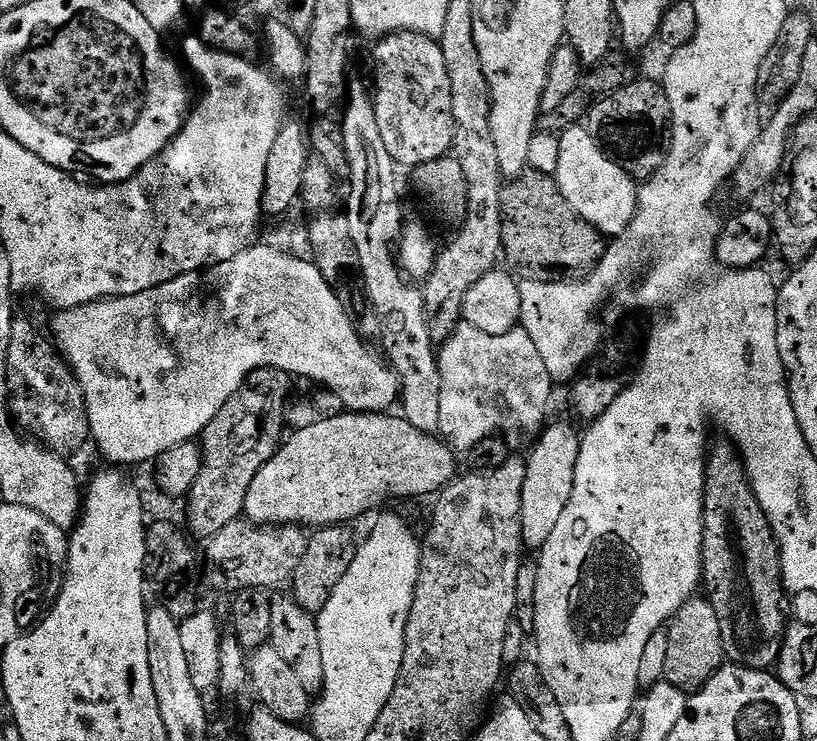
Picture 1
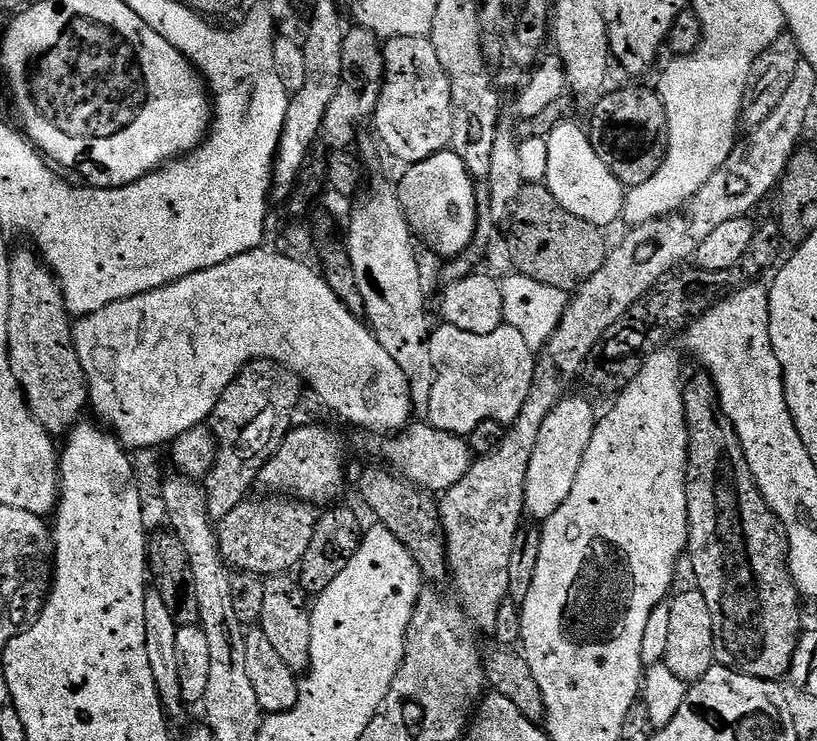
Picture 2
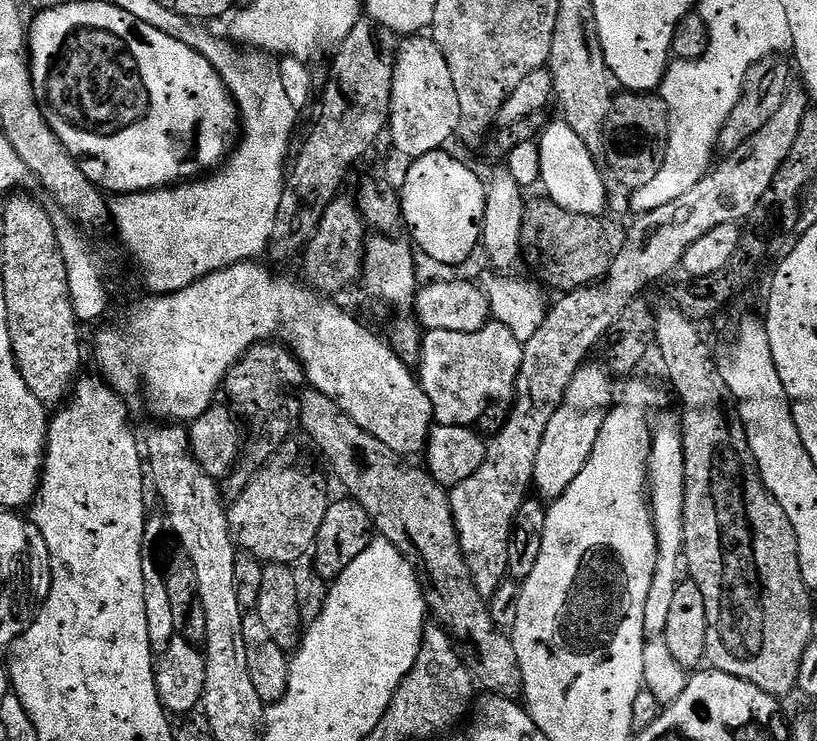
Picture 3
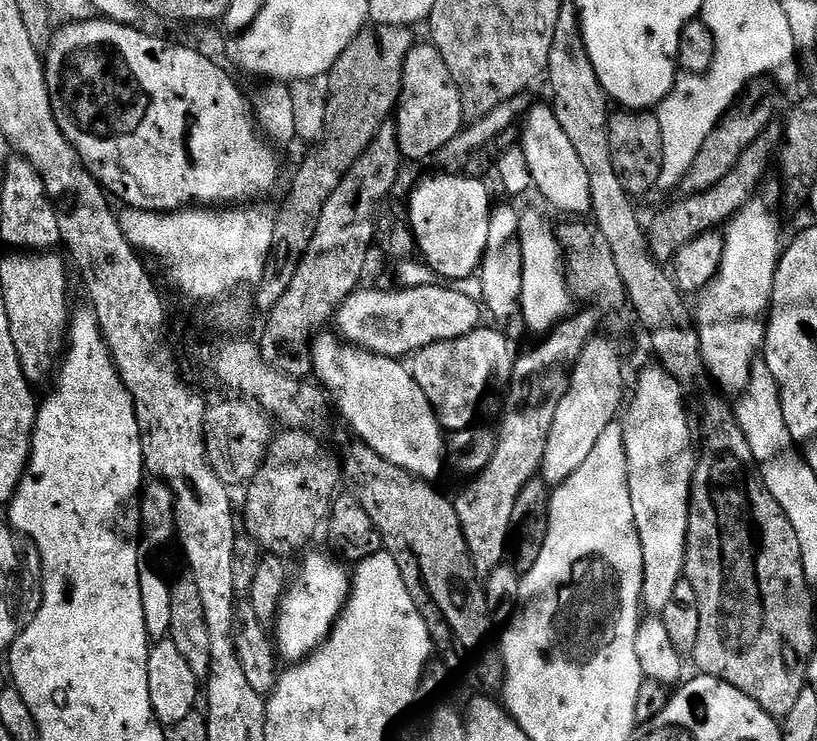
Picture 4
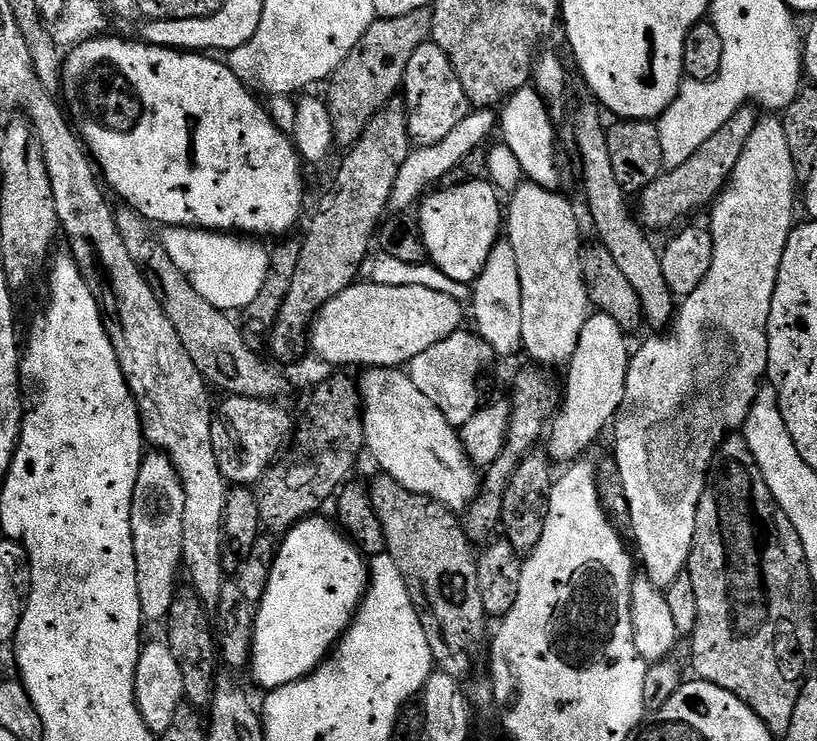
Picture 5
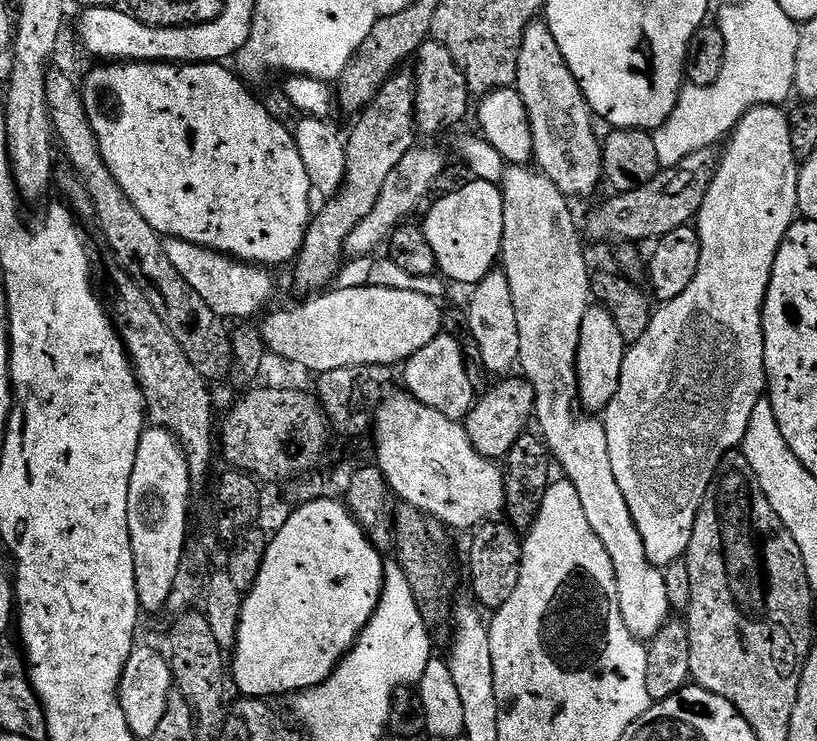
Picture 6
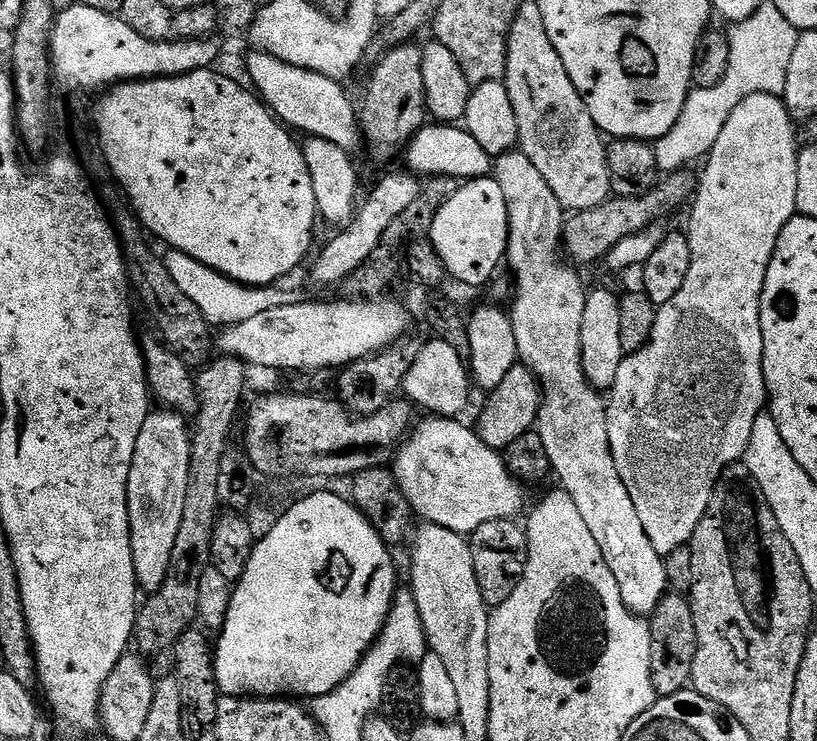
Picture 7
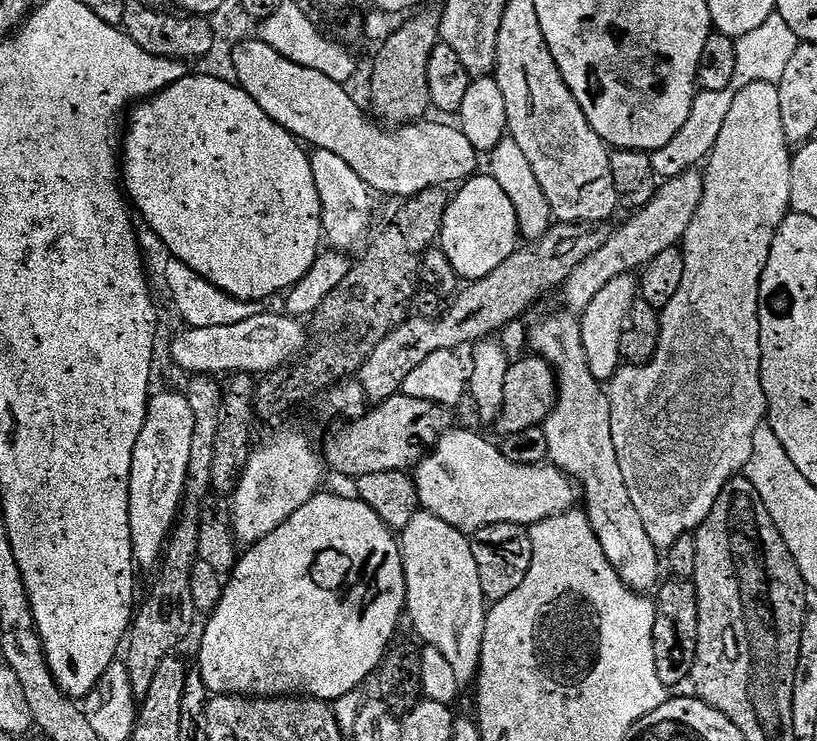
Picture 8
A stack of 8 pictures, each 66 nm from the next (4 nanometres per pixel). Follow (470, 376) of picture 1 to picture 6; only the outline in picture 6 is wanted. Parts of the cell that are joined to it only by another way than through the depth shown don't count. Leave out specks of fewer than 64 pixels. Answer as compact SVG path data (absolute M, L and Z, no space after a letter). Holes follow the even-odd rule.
M441 334L434 338L418 354L414 354L403 365L404 384L409 396L418 402L438 410L438 414L446 414L446 418L463 421L471 410L477 396L471 389L470 381L466 376L466 366L460 349L459 339L455 335Z

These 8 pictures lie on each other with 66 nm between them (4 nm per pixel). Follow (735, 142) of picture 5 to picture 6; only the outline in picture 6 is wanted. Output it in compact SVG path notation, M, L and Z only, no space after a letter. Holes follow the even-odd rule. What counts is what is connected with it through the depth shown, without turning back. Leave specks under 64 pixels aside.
M715 147L703 148L678 162L673 168L661 168L659 174L650 182L638 186L638 190L629 192L617 192L609 195L609 200L601 208L596 208L588 216L588 221L583 221L582 232L589 241L592 240L616 240L620 242L641 242L640 240L655 241L661 236L670 234L670 230L691 225L700 213L702 202L706 198L706 190L710 190L710 182L716 173L716 167L720 164L720 156Z

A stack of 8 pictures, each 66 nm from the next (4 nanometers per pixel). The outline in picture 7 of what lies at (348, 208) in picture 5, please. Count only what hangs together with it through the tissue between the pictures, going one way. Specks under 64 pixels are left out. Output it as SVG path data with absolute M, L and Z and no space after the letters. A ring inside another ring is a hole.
M419 43L397 44L387 49L368 80L364 105L359 105L359 130L376 160L398 157L409 141L426 124L426 86L422 86L422 48Z

